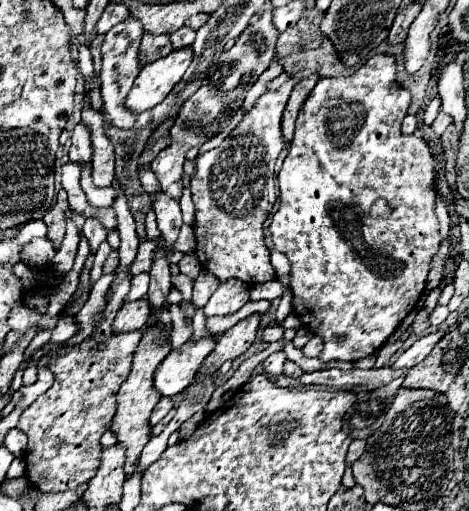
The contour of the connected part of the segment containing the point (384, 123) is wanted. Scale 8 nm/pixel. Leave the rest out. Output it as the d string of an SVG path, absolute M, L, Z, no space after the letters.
M374 55L368 59L366 65L356 69L354 75L348 77L324 77L318 79L316 87L304 101L298 119L296 119L296 133L290 143L288 155L284 159L284 165L278 175L278 187L280 187L280 207L272 217L270 223L270 235L274 241L274 247L284 253L290 263L292 263L292 305L294 313L298 319L314 333L324 339L324 349L318 355L324 363L330 361L358 361L364 359L372 353L376 353L384 343L390 333L394 333L394 325L410 313L410 309L416 307L418 299L422 297L426 277L430 273L430 263L432 257L438 253L440 247L440 225L434 213L434 201L436 201L436 191L434 191L434 157L430 155L430 149L424 139L416 135L402 135L400 125L402 119L406 117L408 105L410 105L410 91L402 89L396 81L396 63L394 57L390 55Z

